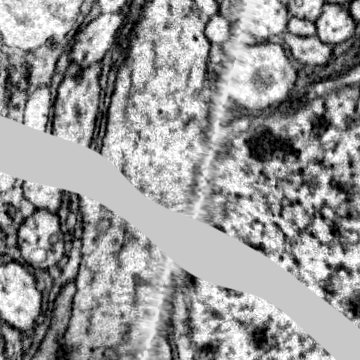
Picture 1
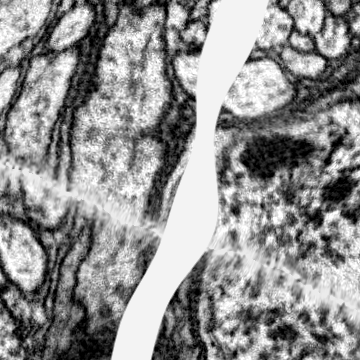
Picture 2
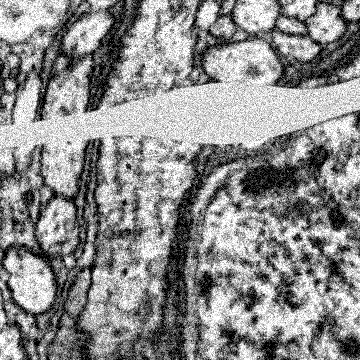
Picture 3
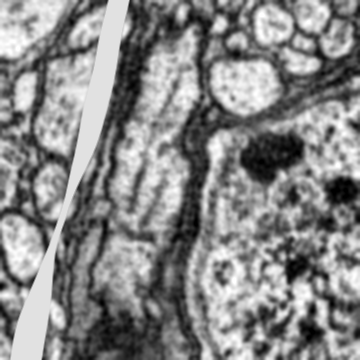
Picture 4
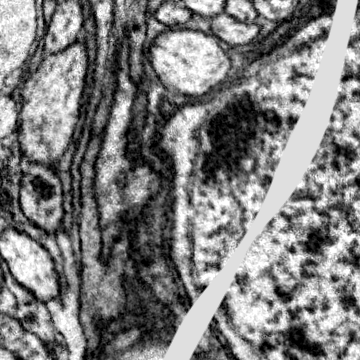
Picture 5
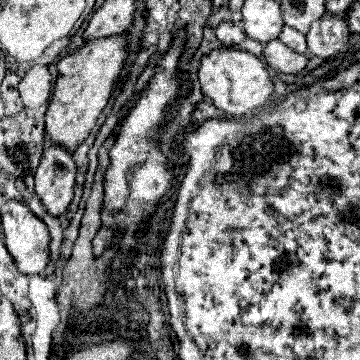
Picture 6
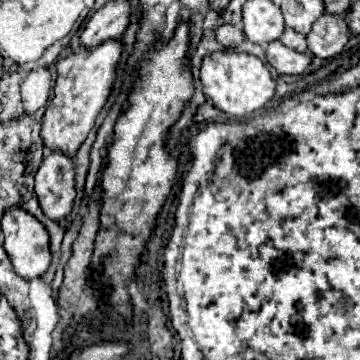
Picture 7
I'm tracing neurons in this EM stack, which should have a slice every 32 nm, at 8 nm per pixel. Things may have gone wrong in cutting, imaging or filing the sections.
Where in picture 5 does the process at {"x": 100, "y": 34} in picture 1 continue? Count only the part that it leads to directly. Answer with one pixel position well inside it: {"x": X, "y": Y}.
{"x": 67, "y": 24}

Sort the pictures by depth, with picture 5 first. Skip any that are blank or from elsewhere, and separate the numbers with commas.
5, 6, 7, 4, 2, 3, 1

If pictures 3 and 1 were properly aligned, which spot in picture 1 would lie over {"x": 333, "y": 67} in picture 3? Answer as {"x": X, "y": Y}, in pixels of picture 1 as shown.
{"x": 340, "y": 68}

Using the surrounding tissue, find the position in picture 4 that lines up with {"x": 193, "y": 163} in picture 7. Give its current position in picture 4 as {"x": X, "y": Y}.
{"x": 204, "y": 165}

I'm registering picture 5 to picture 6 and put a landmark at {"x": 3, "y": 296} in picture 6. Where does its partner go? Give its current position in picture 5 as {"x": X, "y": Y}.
{"x": 28, "y": 332}

